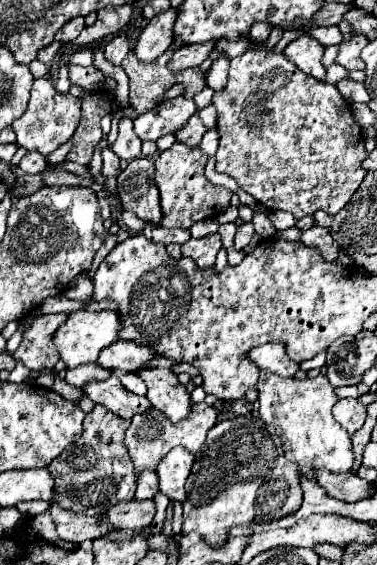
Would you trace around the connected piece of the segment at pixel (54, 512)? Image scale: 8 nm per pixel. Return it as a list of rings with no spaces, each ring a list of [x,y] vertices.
[[[51,503],[49,513],[57,527],[59,539],[65,539],[69,543],[73,543],[73,541],[81,543],[85,539],[95,539],[95,537],[101,537],[111,531],[111,527],[107,523],[99,525],[97,517],[87,517],[87,515],[77,515],[73,511],[65,511],[57,503]]]

